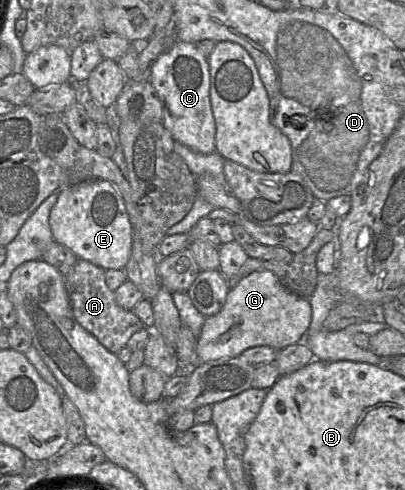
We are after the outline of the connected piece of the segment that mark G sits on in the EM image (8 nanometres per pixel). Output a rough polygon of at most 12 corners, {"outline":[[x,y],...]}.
{"outline":[[273,272],[229,289],[197,337],[198,364],[304,340],[308,299]]}

